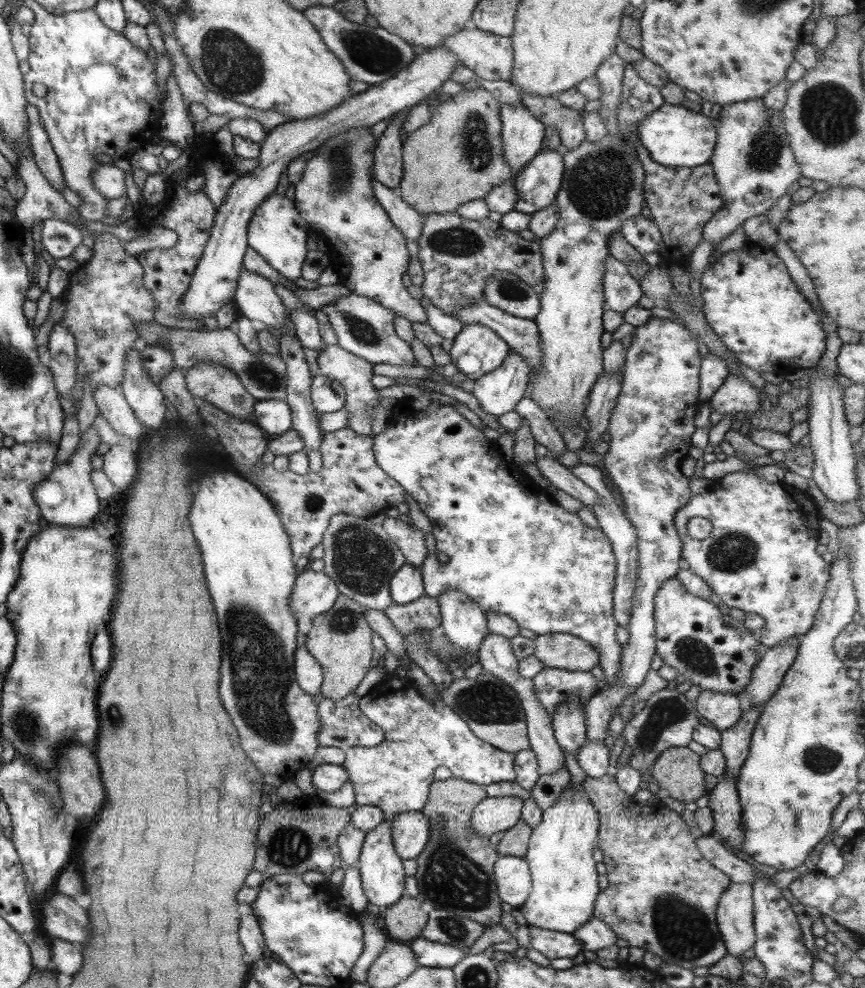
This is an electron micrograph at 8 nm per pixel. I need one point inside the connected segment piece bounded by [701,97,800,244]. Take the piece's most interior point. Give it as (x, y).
(753, 166)

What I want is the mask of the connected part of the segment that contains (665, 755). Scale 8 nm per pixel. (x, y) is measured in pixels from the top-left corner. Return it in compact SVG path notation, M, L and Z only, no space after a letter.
M671 747L661 751L655 762L650 766L649 774L655 778L658 788L664 795L668 795L679 802L694 802L705 794L705 774L699 766L700 756L685 747Z

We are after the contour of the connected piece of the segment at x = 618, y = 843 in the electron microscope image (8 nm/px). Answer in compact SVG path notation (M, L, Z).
M603 774L601 778L585 777L582 782L582 788L588 800L595 806L595 810L598 812L599 826L596 846L601 850L602 863L605 865L608 881L607 888L601 890L601 892L596 895L592 917L604 922L604 924L616 935L617 939L627 942L628 947L641 948L644 952L652 952L655 956L659 956L662 963L665 965L672 964L691 970L696 966L711 966L715 964L719 958L723 958L725 954L728 954L720 938L720 933L717 931L715 910L719 903L718 899L720 894L723 893L725 888L730 884L729 878L702 857L702 854L697 850L697 844L695 844L696 838L689 833L688 825L683 821L683 818L681 819L681 814L669 809L661 801L652 803L648 806L639 806L631 797L627 796L619 786L617 786L614 776L609 774Z

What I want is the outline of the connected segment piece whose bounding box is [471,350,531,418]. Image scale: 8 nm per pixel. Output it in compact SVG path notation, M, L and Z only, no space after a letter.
M509 350L503 362L490 373L475 379L471 394L483 413L495 418L513 410L530 383L529 364Z

